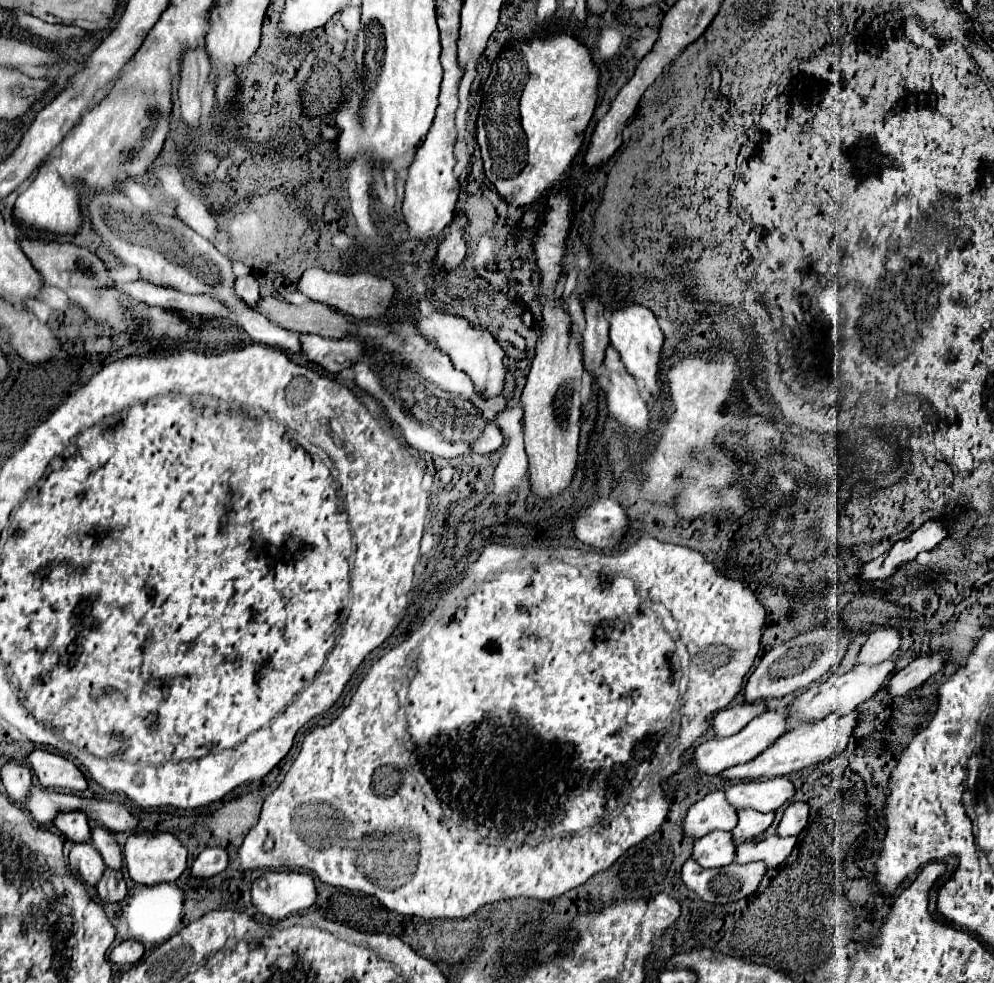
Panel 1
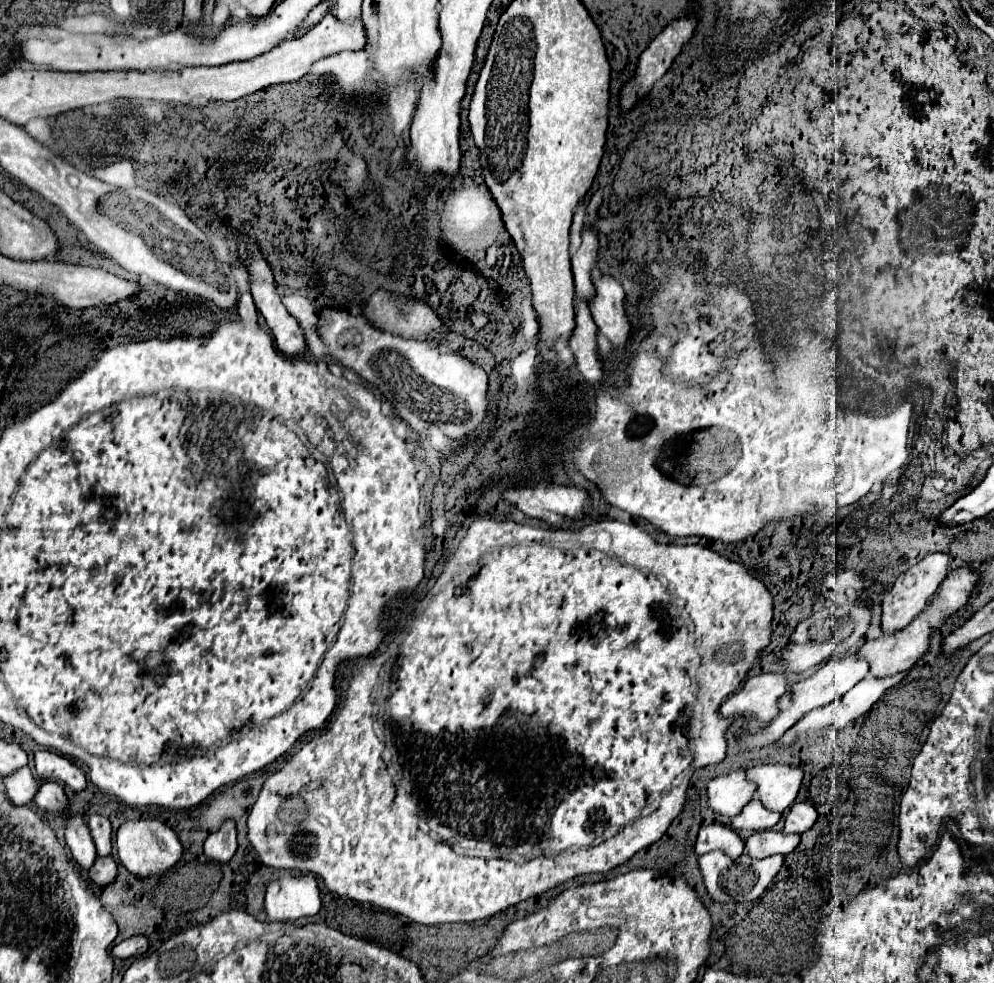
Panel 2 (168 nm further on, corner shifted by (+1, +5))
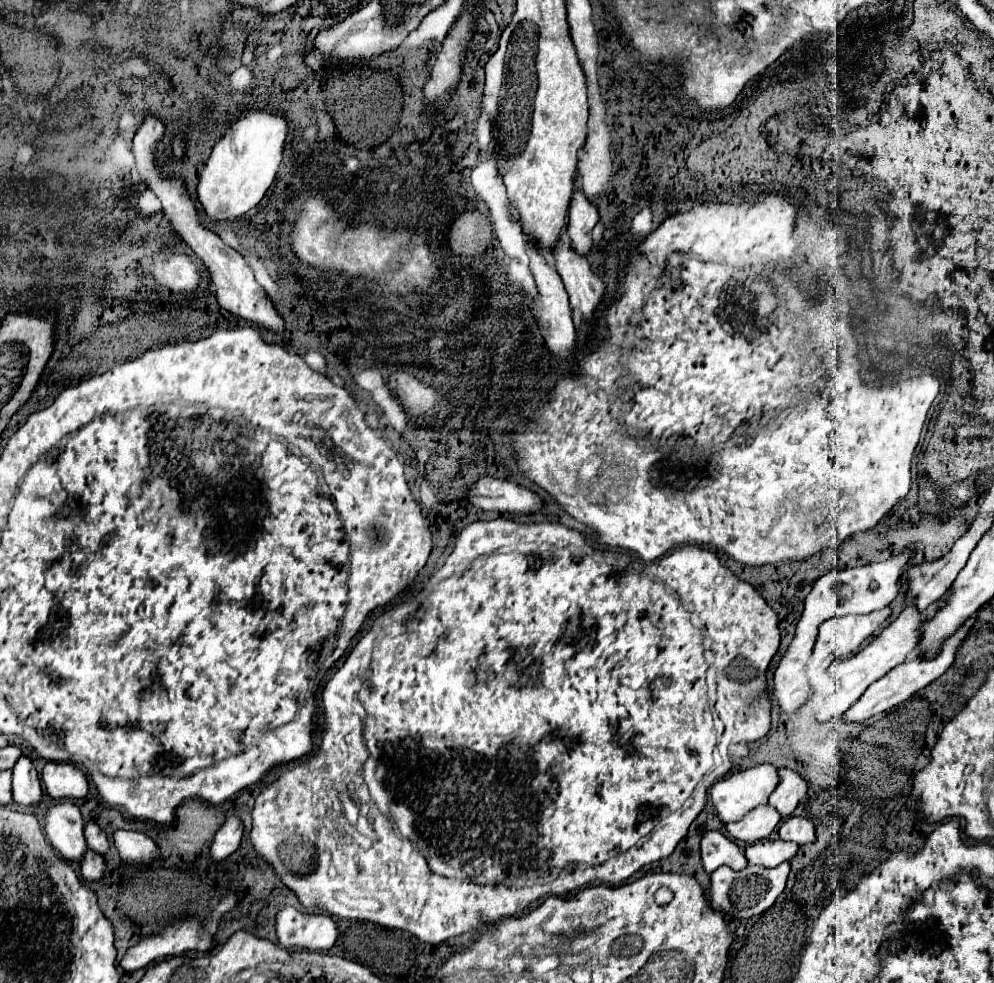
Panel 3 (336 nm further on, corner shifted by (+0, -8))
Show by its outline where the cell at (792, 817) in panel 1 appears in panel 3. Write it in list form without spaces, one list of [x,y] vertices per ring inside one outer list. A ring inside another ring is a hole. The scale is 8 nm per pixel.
[[[791,816],[791,818],[781,822],[779,838],[781,840],[791,840],[791,842],[803,846],[807,842],[815,842],[815,826],[809,818]]]

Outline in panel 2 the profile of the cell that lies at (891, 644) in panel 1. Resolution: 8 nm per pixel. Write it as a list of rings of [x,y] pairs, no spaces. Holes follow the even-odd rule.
[[[946,553],[926,555],[920,563],[916,563],[908,571],[904,571],[896,579],[894,587],[882,599],[882,625],[880,625],[882,633],[898,633],[898,629],[906,627],[926,607],[928,599],[934,595],[934,591],[938,589],[938,585],[942,583],[942,577],[946,577],[946,573],[948,573]]]

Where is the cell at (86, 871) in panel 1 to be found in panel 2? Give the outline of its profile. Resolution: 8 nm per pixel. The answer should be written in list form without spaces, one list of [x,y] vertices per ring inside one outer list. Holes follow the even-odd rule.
[[[68,815],[66,817],[66,845],[70,847],[70,853],[74,861],[82,869],[90,869],[94,865],[94,857],[98,857],[92,835],[88,831],[88,825],[80,815]]]

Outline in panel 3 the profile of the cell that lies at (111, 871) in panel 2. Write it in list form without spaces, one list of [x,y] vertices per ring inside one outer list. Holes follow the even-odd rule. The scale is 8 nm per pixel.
[[[87,850],[83,854],[83,858],[79,860],[79,864],[81,864],[81,876],[89,882],[99,880],[105,874],[105,860],[103,860],[103,856],[95,854],[93,850]]]

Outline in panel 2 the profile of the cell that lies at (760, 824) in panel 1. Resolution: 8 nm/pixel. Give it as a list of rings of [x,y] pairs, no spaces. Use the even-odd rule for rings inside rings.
[[[752,799],[740,815],[736,815],[732,819],[732,829],[740,831],[740,829],[748,829],[748,831],[766,831],[772,829],[776,823],[780,821],[780,813],[768,811],[762,801]]]

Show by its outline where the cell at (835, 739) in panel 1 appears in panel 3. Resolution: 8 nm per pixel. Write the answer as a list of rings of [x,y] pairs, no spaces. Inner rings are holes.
[[[973,614],[971,618],[967,618],[963,622],[963,626],[959,626],[959,630],[955,630],[955,634],[951,634],[949,638],[943,640],[941,644],[941,650],[933,656],[933,658],[925,658],[923,654],[917,654],[915,658],[909,658],[907,662],[895,666],[893,670],[889,670],[883,678],[875,680],[865,692],[863,692],[863,698],[859,698],[859,702],[855,702],[847,712],[845,712],[845,722],[863,722],[863,720],[869,720],[873,714],[881,714],[881,712],[887,712],[891,710],[893,706],[905,702],[909,696],[913,696],[915,692],[919,692],[921,688],[925,688],[927,684],[931,684],[935,678],[939,678],[955,660],[955,652],[959,650],[959,646],[963,644],[965,636],[969,634],[969,630],[973,628],[977,620],[977,614]]]

